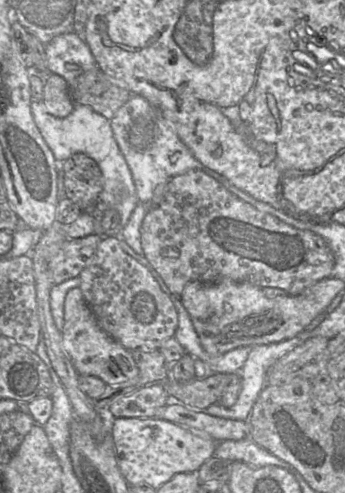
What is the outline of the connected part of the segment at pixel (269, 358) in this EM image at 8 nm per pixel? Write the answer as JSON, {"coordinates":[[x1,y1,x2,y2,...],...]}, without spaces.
{"coordinates":[[305,330,282,342,251,347,247,360,239,371,242,387,236,403,228,408,212,404,204,412,215,417,247,421,253,405,267,384,267,372,270,367,308,339,310,331]]}

